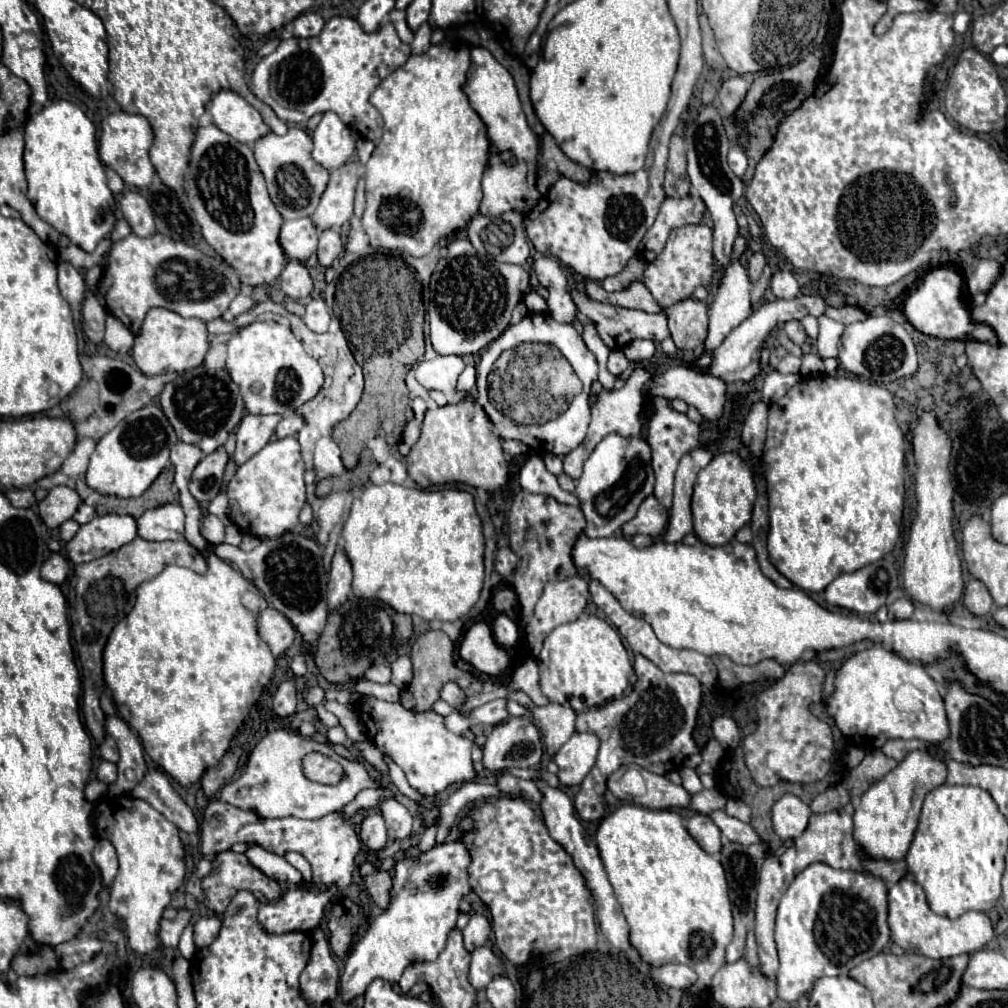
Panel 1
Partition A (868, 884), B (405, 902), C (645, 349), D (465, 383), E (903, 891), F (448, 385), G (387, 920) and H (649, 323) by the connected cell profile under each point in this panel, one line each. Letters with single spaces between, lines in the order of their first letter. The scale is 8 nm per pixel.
A
B G
C
D
E
F
H

